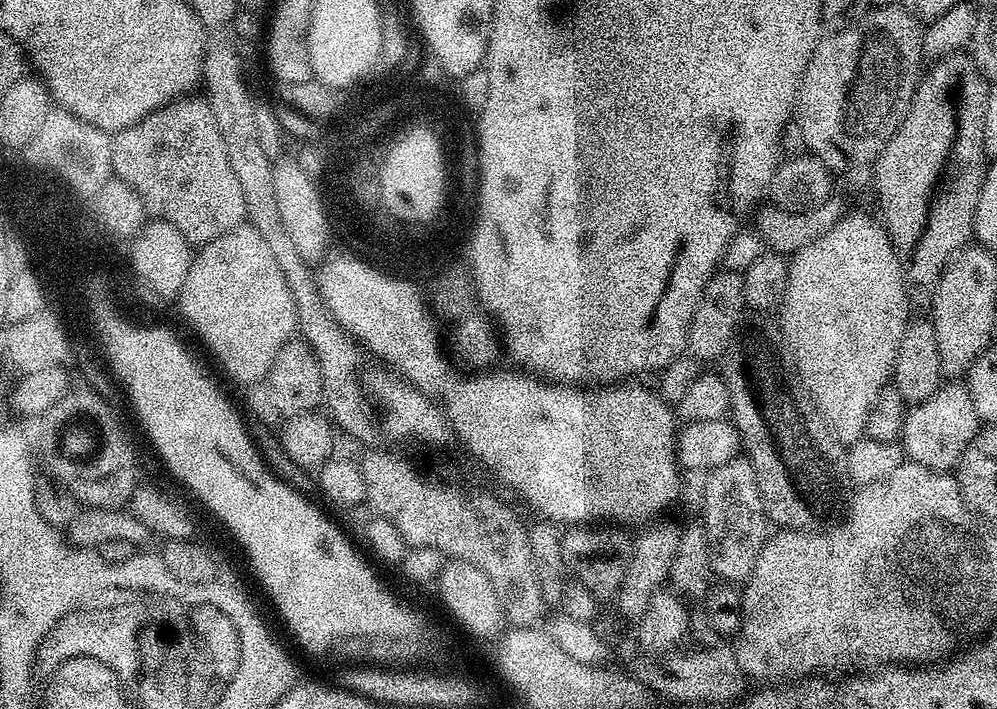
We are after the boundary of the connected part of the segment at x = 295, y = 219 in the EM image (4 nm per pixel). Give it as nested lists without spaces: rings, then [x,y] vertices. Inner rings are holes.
[[[277,159],[272,169],[274,195],[282,217],[282,226],[286,226],[286,234],[290,234],[290,242],[294,242],[294,250],[298,250],[298,254],[302,254],[304,260],[323,261],[326,256],[324,247],[328,244],[328,226],[330,228],[330,212],[326,207],[325,197],[319,187],[316,189],[316,184],[312,181],[315,179],[306,170],[302,170],[299,159],[284,159]]]

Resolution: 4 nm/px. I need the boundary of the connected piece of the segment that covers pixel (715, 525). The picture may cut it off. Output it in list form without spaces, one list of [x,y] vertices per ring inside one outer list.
[[[737,454],[722,466],[711,469],[704,480],[704,516],[706,542],[710,546],[710,566],[724,582],[744,582],[758,562],[758,554],[769,539],[770,521],[764,510],[758,478],[747,455]]]

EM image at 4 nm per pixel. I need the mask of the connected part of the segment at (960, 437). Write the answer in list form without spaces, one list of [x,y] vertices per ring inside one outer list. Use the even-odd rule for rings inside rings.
[[[960,382],[945,383],[934,394],[905,411],[902,433],[904,455],[913,464],[924,464],[937,470],[955,469],[960,463],[960,455],[981,427],[980,415],[967,387]]]

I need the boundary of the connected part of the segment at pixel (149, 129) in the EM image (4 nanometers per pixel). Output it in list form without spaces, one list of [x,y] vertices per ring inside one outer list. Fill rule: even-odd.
[[[188,94],[183,98],[177,98],[172,103],[165,104],[158,111],[149,114],[144,120],[139,120],[134,126],[123,128],[121,132],[115,133],[112,136],[112,171],[115,179],[126,182],[126,186],[130,186],[134,190],[134,194],[138,194],[138,198],[142,198],[144,211],[149,217],[170,222],[174,226],[174,230],[178,230],[178,234],[182,234],[182,238],[186,238],[189,244],[193,246],[208,244],[214,238],[218,238],[245,223],[246,198],[242,198],[242,186],[238,186],[238,178],[230,166],[230,158],[226,158],[226,142],[222,142],[218,122],[214,122],[214,114],[210,110],[207,99],[200,97],[199,100],[196,94]]]

